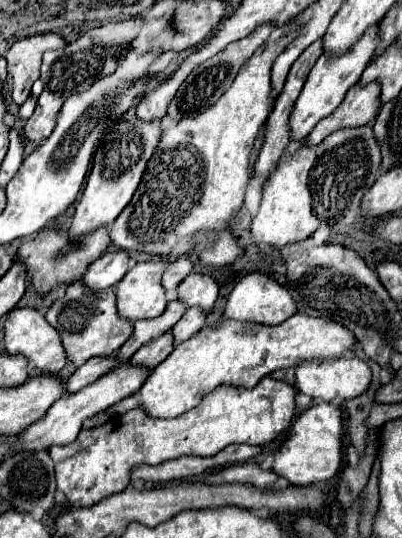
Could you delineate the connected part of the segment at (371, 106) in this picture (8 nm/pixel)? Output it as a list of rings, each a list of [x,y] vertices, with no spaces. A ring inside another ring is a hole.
[[[376,81],[364,87],[354,85],[346,93],[338,109],[332,115],[318,121],[318,125],[308,135],[306,143],[312,143],[312,145],[320,143],[324,137],[328,137],[334,129],[340,129],[340,127],[370,123],[378,115],[378,109],[380,109],[380,85]]]

